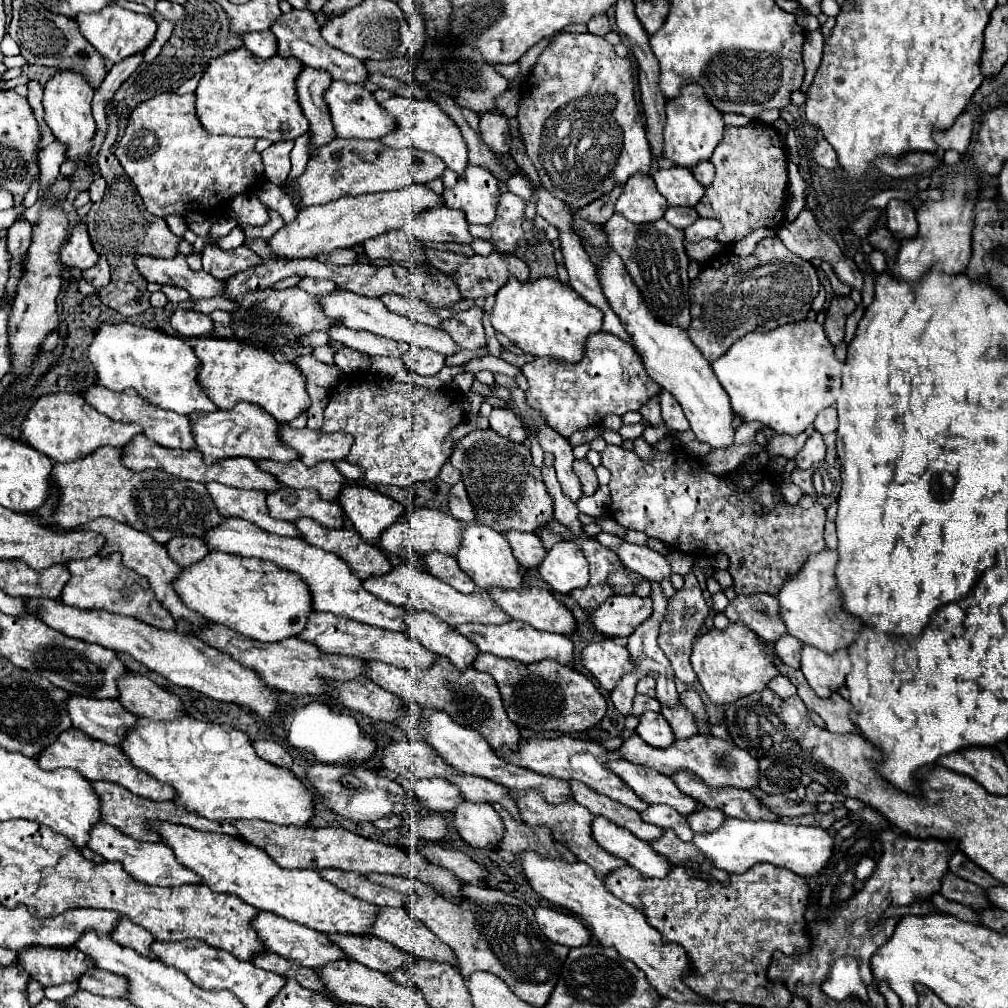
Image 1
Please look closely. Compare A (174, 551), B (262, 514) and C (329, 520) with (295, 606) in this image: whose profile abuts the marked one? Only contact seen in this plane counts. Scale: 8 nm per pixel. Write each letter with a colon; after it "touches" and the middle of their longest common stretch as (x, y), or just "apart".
A: touches (198, 562)
B: apart
C: apart

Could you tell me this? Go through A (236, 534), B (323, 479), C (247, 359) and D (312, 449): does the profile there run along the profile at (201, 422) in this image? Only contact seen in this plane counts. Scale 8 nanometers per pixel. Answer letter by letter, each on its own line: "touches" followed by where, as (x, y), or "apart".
A: apart
B: touches (278, 461)
C: touches (256, 405)
D: touches (286, 444)

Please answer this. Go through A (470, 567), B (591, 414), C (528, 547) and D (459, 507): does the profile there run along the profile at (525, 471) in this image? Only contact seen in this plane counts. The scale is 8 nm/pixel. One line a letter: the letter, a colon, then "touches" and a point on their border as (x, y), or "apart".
A: touches (490, 527)
B: apart
C: touches (522, 531)
D: touches (469, 499)

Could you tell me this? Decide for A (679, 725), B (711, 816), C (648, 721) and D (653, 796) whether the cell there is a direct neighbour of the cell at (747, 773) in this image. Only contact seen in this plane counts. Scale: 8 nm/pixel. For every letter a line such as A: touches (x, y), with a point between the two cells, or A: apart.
A: touches (687, 737)
B: apart
C: touches (653, 745)
D: touches (647, 767)

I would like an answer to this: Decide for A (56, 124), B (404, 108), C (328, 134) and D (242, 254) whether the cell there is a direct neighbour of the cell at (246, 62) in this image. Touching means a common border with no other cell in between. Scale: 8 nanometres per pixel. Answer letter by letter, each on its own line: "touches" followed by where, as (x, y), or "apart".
A: apart
B: apart
C: touches (299, 103)
D: apart

